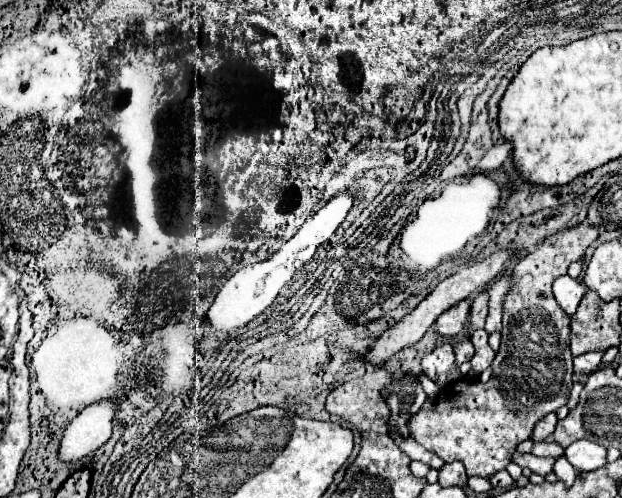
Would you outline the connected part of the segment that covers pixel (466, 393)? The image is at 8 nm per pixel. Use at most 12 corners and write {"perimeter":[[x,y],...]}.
{"perimeter":[[598,228],[514,266],[492,378],[450,382],[412,438],[468,476],[512,462],[568,402],[570,318],[552,282]]}

